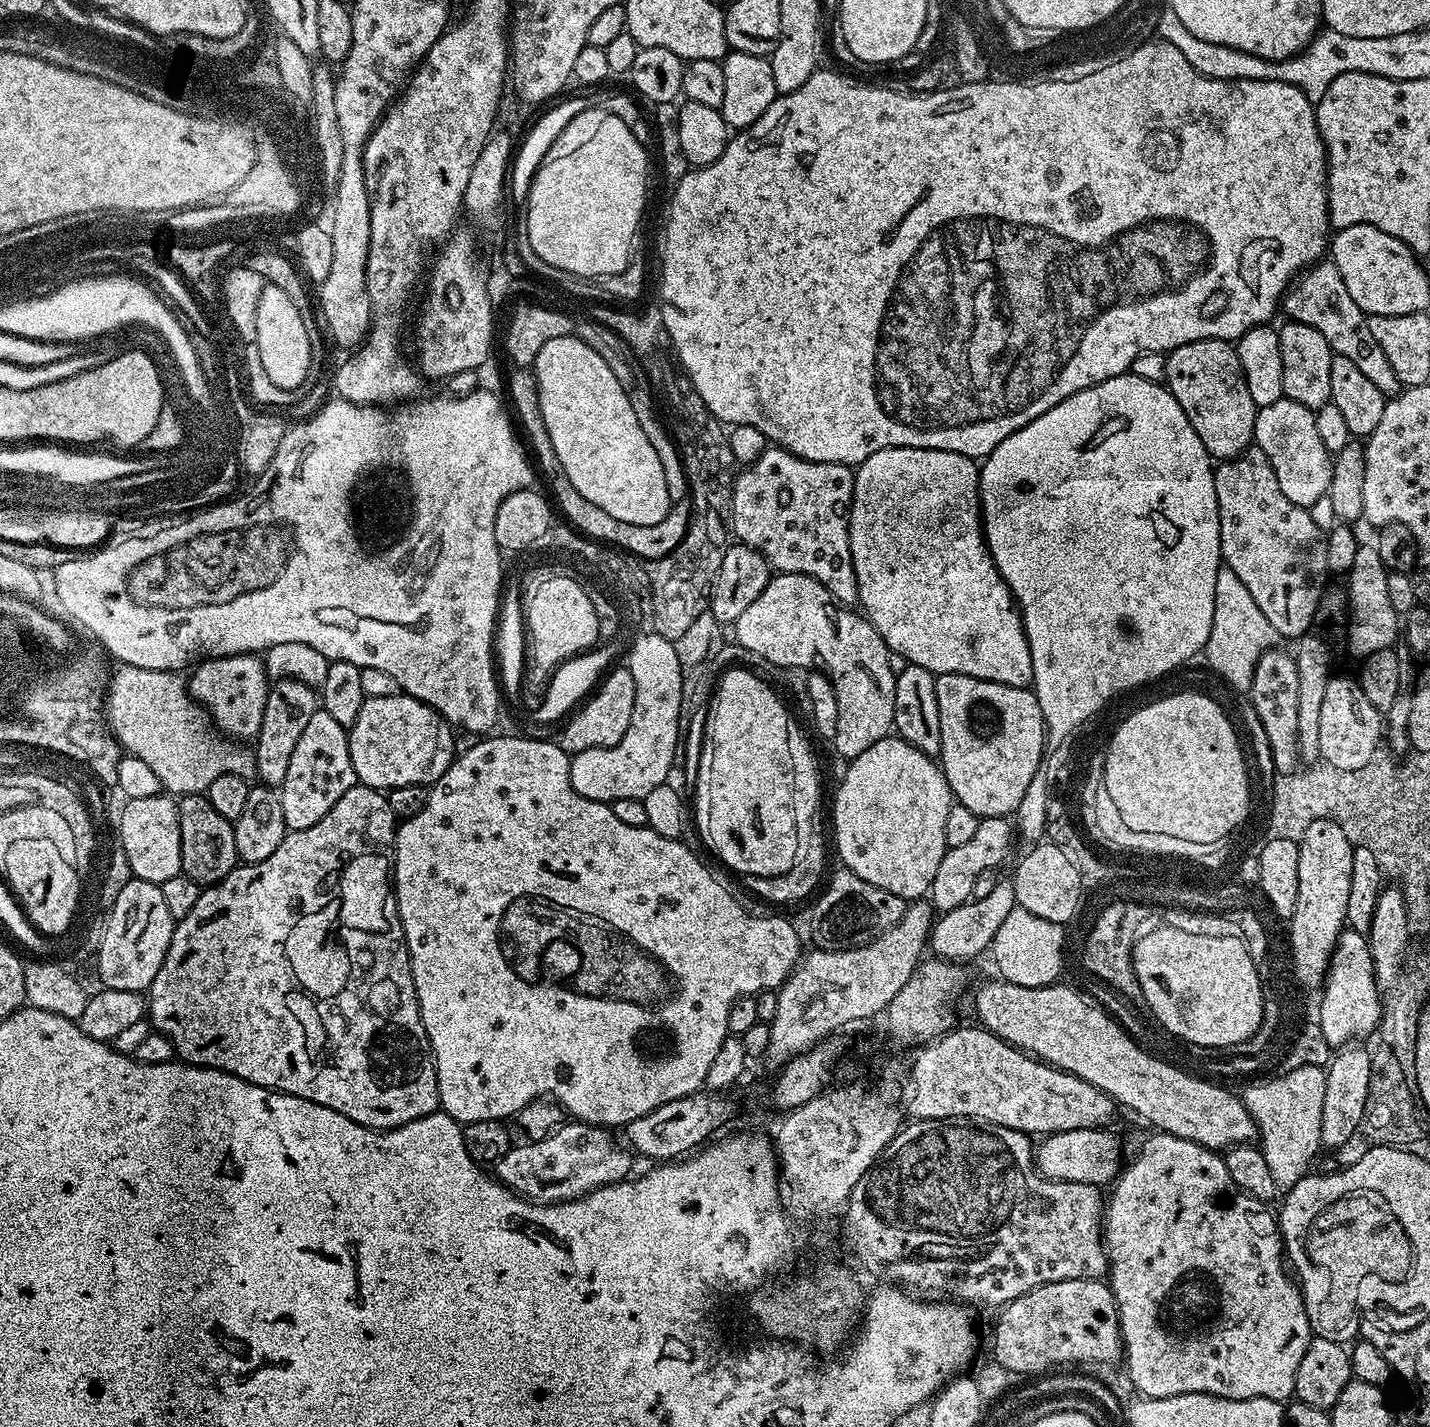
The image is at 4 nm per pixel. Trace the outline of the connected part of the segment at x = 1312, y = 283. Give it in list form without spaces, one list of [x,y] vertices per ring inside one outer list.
[[[1324,258],[1311,265],[1293,283],[1289,284],[1282,297],[1282,312],[1292,322],[1299,322],[1306,326],[1314,326],[1322,338],[1332,347],[1335,355],[1350,358],[1374,386],[1385,394],[1396,394],[1402,385],[1398,374],[1386,362],[1386,354],[1382,354],[1382,346],[1374,342],[1374,334],[1370,334],[1368,316],[1357,306],[1354,298],[1350,298],[1350,290],[1346,290],[1346,282],[1342,282],[1342,274],[1338,274],[1338,266],[1331,259]]]

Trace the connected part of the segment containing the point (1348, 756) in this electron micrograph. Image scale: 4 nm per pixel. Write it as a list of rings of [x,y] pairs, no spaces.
[[[1333,675],[1326,686],[1322,701],[1322,714],[1318,721],[1320,759],[1338,770],[1358,770],[1366,766],[1370,756],[1382,744],[1382,714],[1370,706],[1370,698],[1362,694],[1359,679]]]

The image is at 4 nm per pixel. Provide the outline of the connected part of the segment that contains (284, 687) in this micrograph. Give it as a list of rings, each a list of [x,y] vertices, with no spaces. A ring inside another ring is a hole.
[[[280,678],[268,689],[266,706],[262,714],[262,726],[254,738],[254,755],[256,757],[255,779],[261,785],[279,789],[286,778],[286,770],[290,766],[290,754],[294,754],[294,745],[302,735],[306,722],[310,722],[310,714],[318,710],[318,692],[313,685],[303,684],[301,680]]]

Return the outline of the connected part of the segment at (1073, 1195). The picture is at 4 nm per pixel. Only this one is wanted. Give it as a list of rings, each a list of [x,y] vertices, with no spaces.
[[[1065,1180],[1056,1181],[1052,1188],[1052,1200],[1056,1200],[1056,1208],[1052,1208],[1052,1232],[1048,1232],[1048,1240],[1056,1244],[1056,1256],[1060,1256],[1060,1276],[1063,1280],[1098,1280],[1109,1275],[1108,1253],[1102,1239],[1106,1200],[1103,1195],[1100,1197],[1100,1192],[1097,1185]]]

